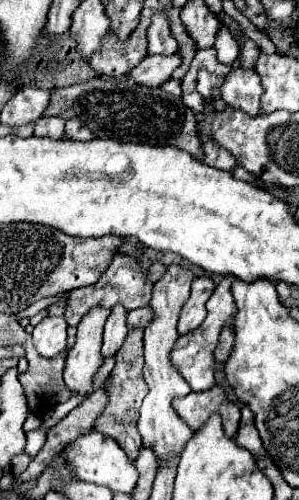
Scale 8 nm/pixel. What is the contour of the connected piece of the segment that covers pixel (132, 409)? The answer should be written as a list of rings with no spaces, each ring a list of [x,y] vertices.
[[[133,328],[127,334],[121,350],[117,350],[117,354],[115,354],[115,360],[117,360],[117,364],[115,364],[109,384],[107,384],[109,404],[107,404],[105,412],[97,418],[95,430],[105,436],[113,436],[117,440],[117,444],[125,450],[129,460],[137,460],[139,450],[143,446],[141,434],[137,430],[137,418],[139,418],[139,406],[147,394],[147,384],[141,374],[141,370],[143,370],[143,330],[141,328]]]

